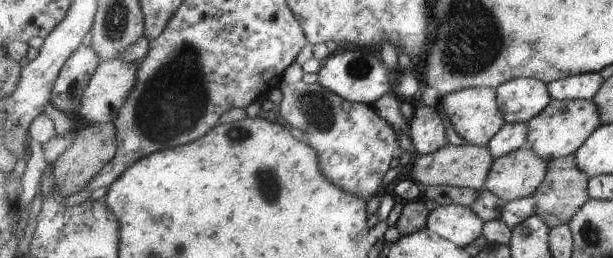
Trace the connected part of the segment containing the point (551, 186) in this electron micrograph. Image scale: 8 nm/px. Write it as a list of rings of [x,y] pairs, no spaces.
[[[575,153],[564,158],[549,162],[548,174],[540,188],[533,194],[536,196],[536,215],[543,217],[552,228],[558,225],[569,224],[580,208],[591,198],[589,195],[590,177],[579,168]]]

